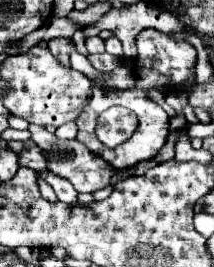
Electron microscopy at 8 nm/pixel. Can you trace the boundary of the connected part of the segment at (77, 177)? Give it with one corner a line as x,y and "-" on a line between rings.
30,124
28,128
32,132
32,140
44,150
48,158
48,172
54,172
66,180
78,190
78,192
96,192
112,184
112,178
116,176
116,170
110,168
100,156
94,156
86,146
82,146
78,140
58,140
54,134
46,132
46,128

